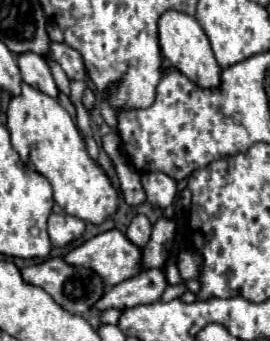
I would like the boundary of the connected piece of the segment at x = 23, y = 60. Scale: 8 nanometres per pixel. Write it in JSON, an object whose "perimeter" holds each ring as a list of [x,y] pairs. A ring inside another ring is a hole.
{"perimeter":[[[28,51],[28,53],[16,55],[16,61],[18,61],[18,69],[20,69],[24,83],[32,83],[32,87],[40,87],[40,91],[44,91],[46,95],[52,95],[52,97],[58,95],[54,77],[52,77],[46,61],[40,55]]]}

